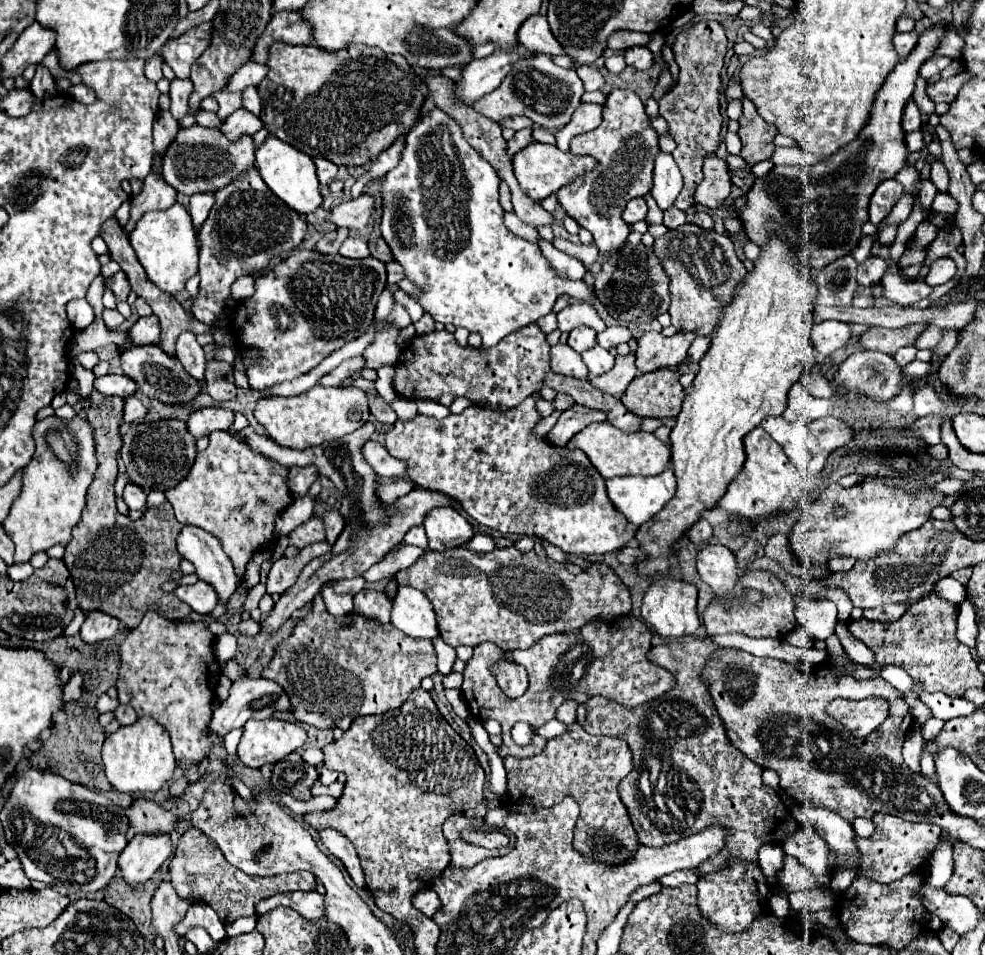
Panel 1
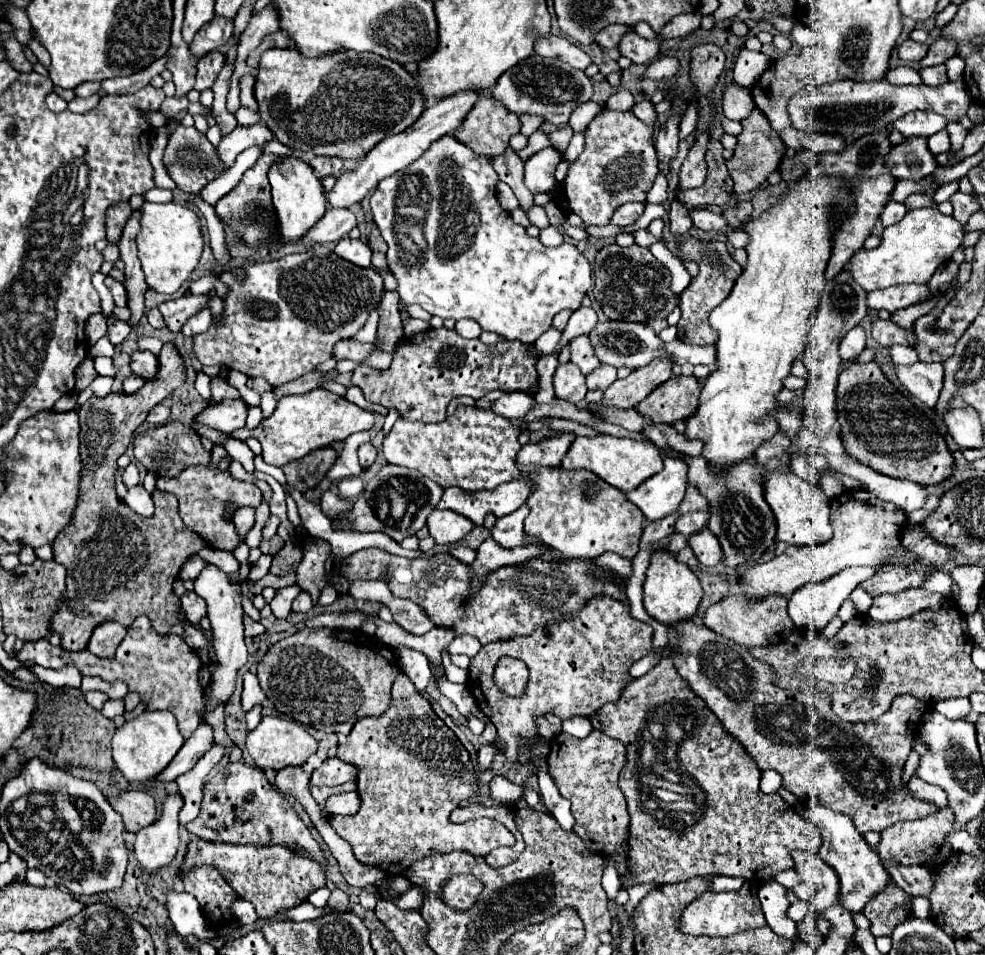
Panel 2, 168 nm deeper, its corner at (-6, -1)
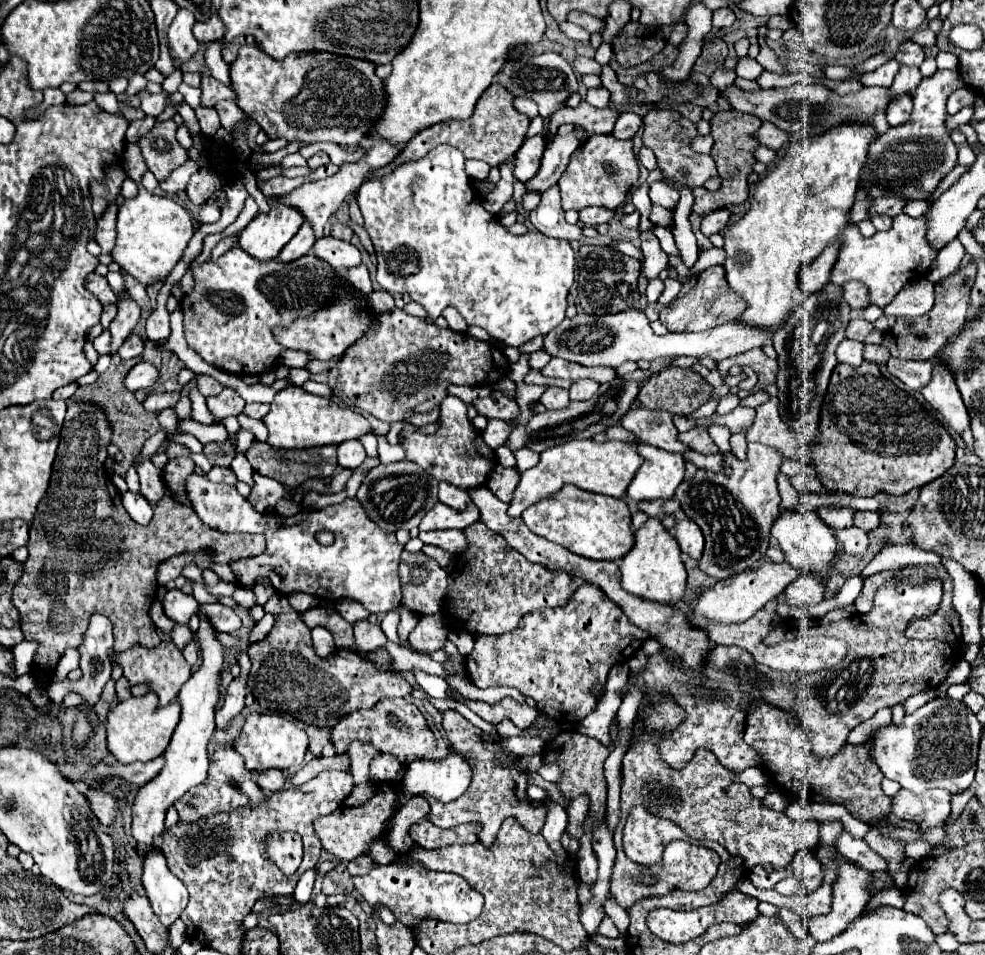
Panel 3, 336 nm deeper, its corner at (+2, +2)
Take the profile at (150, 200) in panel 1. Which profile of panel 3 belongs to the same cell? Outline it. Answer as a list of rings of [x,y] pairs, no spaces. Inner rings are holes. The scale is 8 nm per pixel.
[[[124,290],[124,296],[118,298],[118,314],[108,326],[108,330],[112,334],[112,350],[110,350],[110,354],[114,354],[120,348],[120,344],[126,340],[126,336],[132,334],[138,320],[140,320],[140,306]]]

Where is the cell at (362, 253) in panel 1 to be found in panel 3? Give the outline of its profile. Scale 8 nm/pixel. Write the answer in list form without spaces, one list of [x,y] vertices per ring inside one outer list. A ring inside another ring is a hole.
[[[334,236],[318,238],[312,246],[312,254],[328,260],[336,270],[346,270],[346,268],[354,268],[354,266],[362,264],[360,250],[356,246],[352,246],[350,242],[338,240]]]

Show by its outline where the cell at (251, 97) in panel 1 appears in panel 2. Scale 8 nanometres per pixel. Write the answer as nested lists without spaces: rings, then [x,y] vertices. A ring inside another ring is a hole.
[[[242,75],[240,77],[240,101],[248,109],[258,109],[258,103],[254,99],[254,77],[252,75]]]

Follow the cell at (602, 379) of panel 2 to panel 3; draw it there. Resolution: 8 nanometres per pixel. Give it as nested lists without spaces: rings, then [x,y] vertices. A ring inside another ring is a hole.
[[[576,380],[570,386],[570,400],[588,400],[598,388],[600,384],[596,380]]]

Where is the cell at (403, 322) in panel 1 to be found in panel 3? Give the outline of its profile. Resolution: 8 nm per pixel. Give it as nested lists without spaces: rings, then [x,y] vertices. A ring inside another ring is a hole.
[[[440,144],[422,160],[400,164],[378,180],[368,180],[362,186],[384,186],[374,194],[358,192],[358,206],[364,216],[376,256],[378,256],[378,284],[388,292],[408,294],[422,304],[430,318],[442,316],[448,306],[454,306],[470,326],[484,328],[494,340],[508,346],[522,346],[538,334],[550,332],[566,316],[566,298],[576,280],[574,250],[568,240],[558,240],[532,230],[530,234],[512,234],[496,216],[480,206],[478,192],[470,184],[464,170],[466,158],[458,148]]]

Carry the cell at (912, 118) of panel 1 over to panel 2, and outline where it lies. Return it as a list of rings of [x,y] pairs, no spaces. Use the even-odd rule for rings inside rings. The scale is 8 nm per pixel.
[[[912,111],[902,119],[898,119],[898,123],[894,123],[894,129],[898,129],[904,137],[914,137],[914,135],[930,137],[940,129],[944,129],[946,125],[948,119],[942,115],[934,115],[930,111]]]

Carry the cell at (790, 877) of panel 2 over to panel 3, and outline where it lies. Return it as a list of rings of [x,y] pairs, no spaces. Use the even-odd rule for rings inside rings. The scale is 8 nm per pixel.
[[[788,876],[788,878],[780,880],[780,882],[774,886],[774,890],[776,890],[778,894],[782,894],[782,896],[796,896],[800,888],[798,888],[798,880],[794,880],[794,876]]]

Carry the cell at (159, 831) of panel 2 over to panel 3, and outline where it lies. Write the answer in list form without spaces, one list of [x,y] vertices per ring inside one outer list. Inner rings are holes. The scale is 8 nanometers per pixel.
[[[200,616],[200,628],[196,632],[200,652],[202,652],[202,666],[190,676],[190,680],[182,686],[178,700],[180,700],[180,722],[172,734],[172,740],[164,752],[166,766],[162,772],[144,784],[134,800],[132,806],[132,836],[138,844],[144,844],[150,848],[154,844],[154,836],[162,834],[166,830],[164,816],[166,810],[192,786],[206,780],[208,772],[208,740],[216,728],[214,724],[214,712],[216,704],[220,702],[220,682],[222,682],[222,666],[224,666],[224,646],[218,640],[218,632],[214,632],[214,626],[206,616]]]

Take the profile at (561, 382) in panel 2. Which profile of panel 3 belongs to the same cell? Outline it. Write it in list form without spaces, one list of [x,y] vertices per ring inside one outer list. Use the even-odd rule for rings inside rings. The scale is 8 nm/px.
[[[548,386],[546,392],[542,394],[540,402],[548,410],[560,410],[560,408],[566,408],[566,404],[570,404],[570,396],[568,396],[568,390],[562,390],[562,388],[556,388],[556,386]]]

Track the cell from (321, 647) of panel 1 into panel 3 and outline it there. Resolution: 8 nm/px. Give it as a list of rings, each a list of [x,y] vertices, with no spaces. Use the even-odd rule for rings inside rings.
[[[268,600],[264,604],[264,610],[274,612],[278,616],[278,622],[274,624],[274,628],[270,630],[266,640],[250,644],[250,648],[248,648],[248,656],[252,662],[252,668],[248,674],[248,688],[254,694],[256,702],[262,708],[266,708],[268,712],[292,716],[304,724],[312,724],[318,728],[334,728],[342,720],[342,716],[346,716],[354,710],[360,710],[360,708],[368,710],[382,698],[410,697],[412,686],[399,673],[384,674],[384,672],[380,672],[372,662],[362,658],[354,650],[340,648],[340,650],[334,650],[330,656],[320,658],[314,652],[310,628],[304,626],[304,622],[298,622],[298,618],[294,618],[294,622],[280,622],[280,612],[294,612],[292,608],[286,606],[286,602]]]

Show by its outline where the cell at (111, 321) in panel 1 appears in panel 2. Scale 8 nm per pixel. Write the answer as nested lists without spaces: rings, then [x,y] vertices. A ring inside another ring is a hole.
[[[116,321],[110,329],[108,329],[108,339],[110,339],[110,343],[116,347],[116,345],[120,345],[128,335],[130,335],[130,325],[126,323],[126,321]]]

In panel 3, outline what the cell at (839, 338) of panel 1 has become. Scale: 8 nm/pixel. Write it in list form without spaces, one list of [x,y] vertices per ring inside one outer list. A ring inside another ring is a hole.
[[[844,338],[838,348],[836,348],[836,358],[838,362],[850,364],[850,366],[860,366],[862,364],[862,352],[864,352],[864,344],[856,342],[856,340],[848,340]]]

